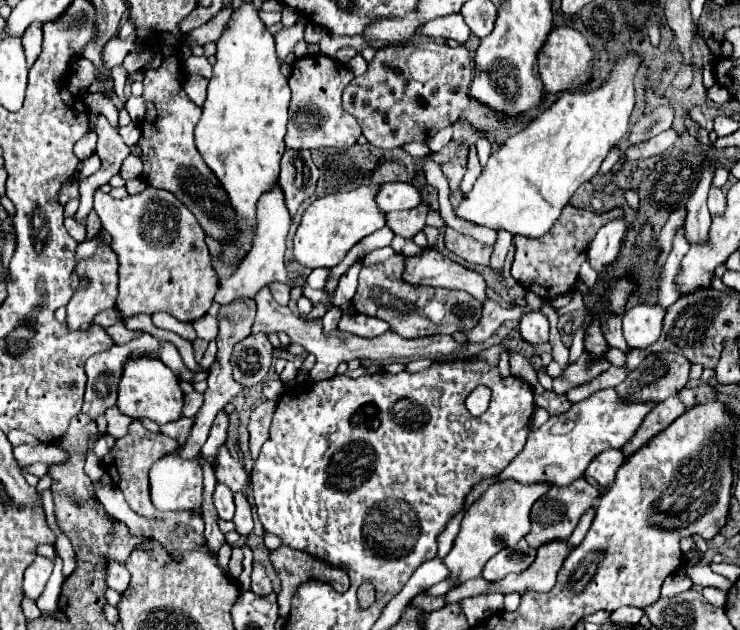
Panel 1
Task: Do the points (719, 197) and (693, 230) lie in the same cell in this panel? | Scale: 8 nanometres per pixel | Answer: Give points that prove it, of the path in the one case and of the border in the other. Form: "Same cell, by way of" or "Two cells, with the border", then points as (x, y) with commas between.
Two cells, with the border (711, 187), (707, 199), (707, 207), (709, 208), (712, 217)

